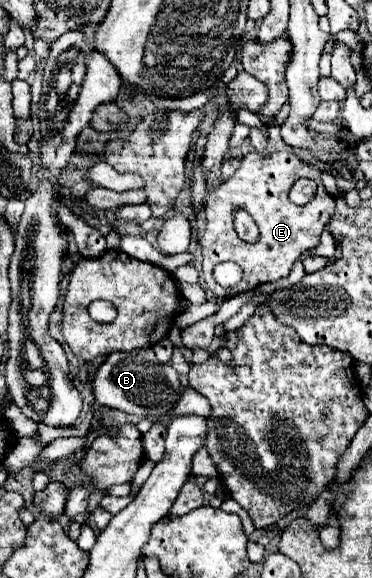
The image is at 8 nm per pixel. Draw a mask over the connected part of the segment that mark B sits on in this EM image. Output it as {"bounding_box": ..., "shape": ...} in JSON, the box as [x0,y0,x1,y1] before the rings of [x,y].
{"bounding_box":[94,348,180,418],"shape":[[[142,348],[136,352],[112,352],[94,376],[94,396],[98,404],[140,418],[158,418],[160,414],[166,414],[178,398],[178,388],[180,382],[176,370],[158,362],[152,348]]]}

